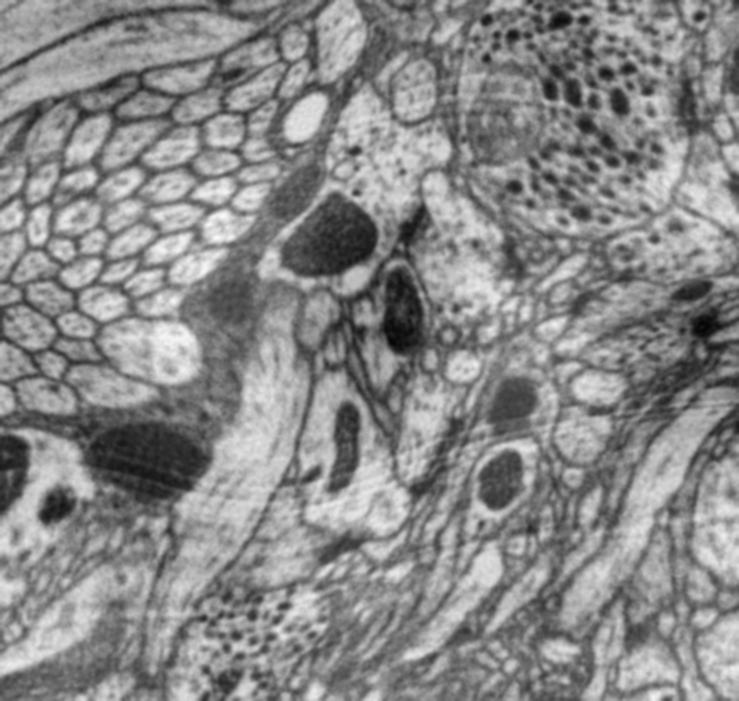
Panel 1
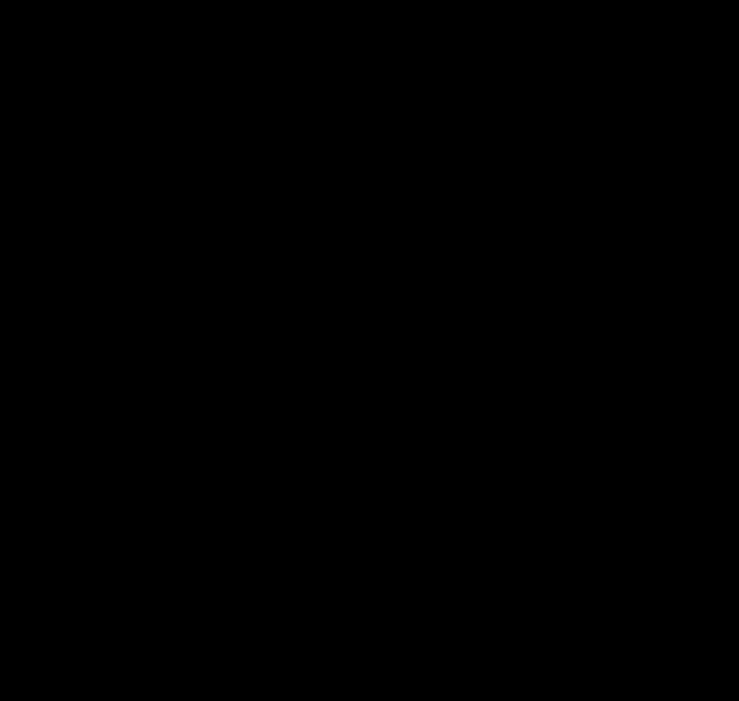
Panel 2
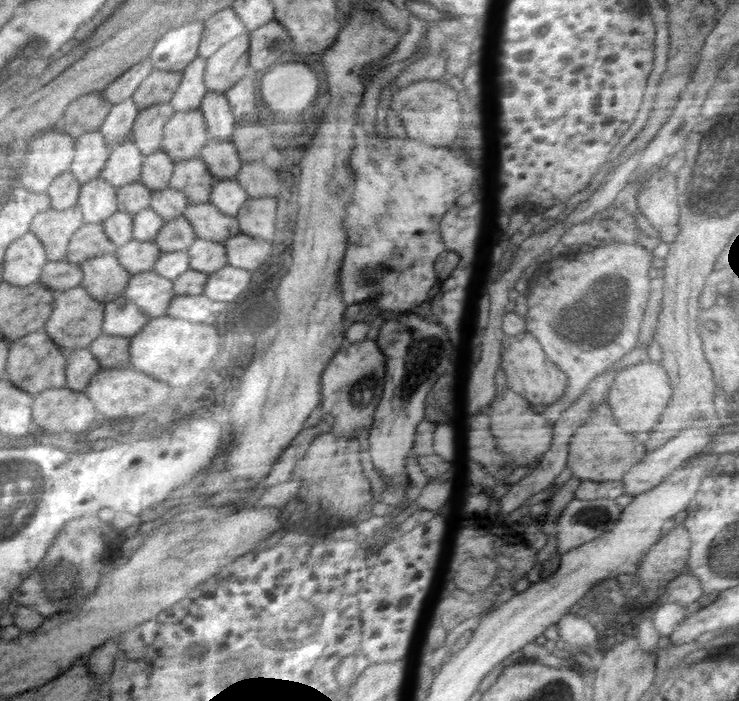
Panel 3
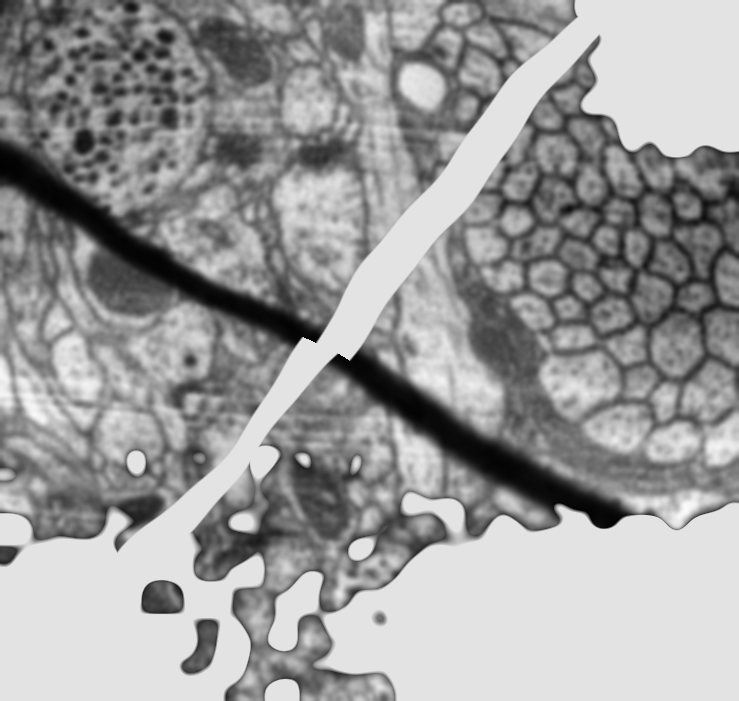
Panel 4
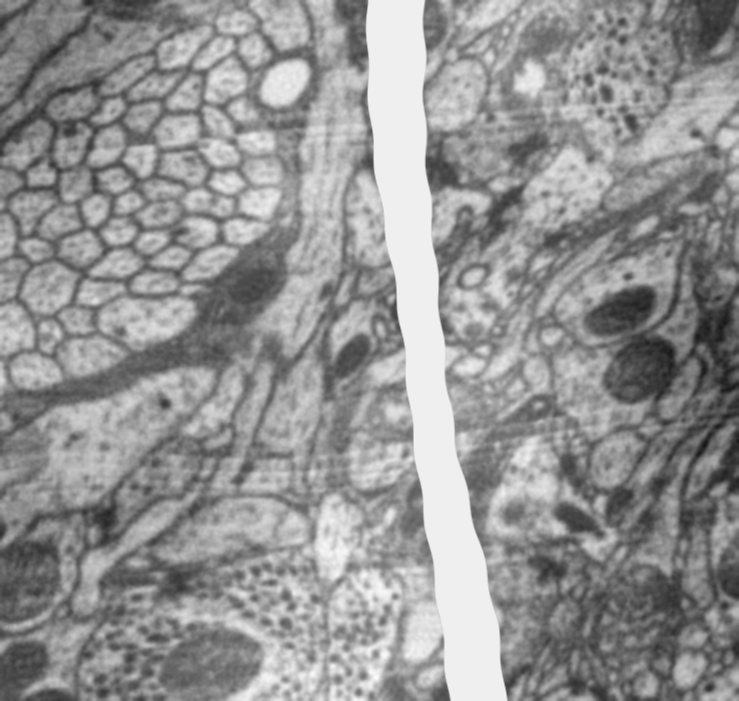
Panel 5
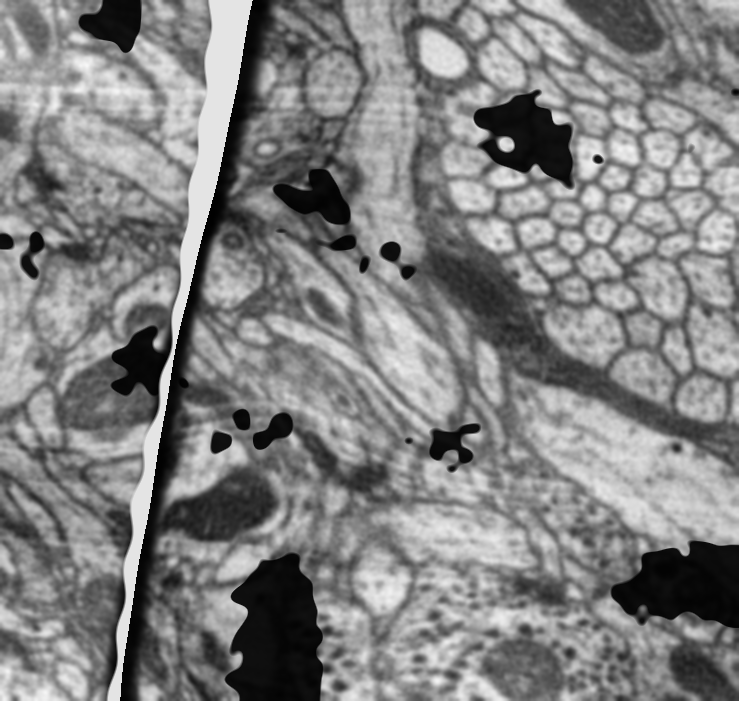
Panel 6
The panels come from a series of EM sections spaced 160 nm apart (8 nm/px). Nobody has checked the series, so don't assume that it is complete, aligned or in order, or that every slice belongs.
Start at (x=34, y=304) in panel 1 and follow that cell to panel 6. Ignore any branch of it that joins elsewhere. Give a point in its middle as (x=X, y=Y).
(x=633, y=244)

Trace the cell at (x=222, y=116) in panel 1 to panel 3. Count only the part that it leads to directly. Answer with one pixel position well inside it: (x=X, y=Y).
(x=214, y=109)

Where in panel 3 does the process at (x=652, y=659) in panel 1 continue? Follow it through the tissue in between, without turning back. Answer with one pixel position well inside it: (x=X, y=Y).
(x=627, y=671)

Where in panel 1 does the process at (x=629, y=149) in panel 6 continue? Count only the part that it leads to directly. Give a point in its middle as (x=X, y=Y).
(x=81, y=181)

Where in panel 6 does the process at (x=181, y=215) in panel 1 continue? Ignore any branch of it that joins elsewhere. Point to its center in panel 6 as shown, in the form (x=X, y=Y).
(x=531, y=201)

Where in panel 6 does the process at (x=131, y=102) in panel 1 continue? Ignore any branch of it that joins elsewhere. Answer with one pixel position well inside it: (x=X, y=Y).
(x=577, y=84)

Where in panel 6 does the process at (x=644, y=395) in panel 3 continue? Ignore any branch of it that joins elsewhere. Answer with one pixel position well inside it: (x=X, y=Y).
(x=41, y=407)

